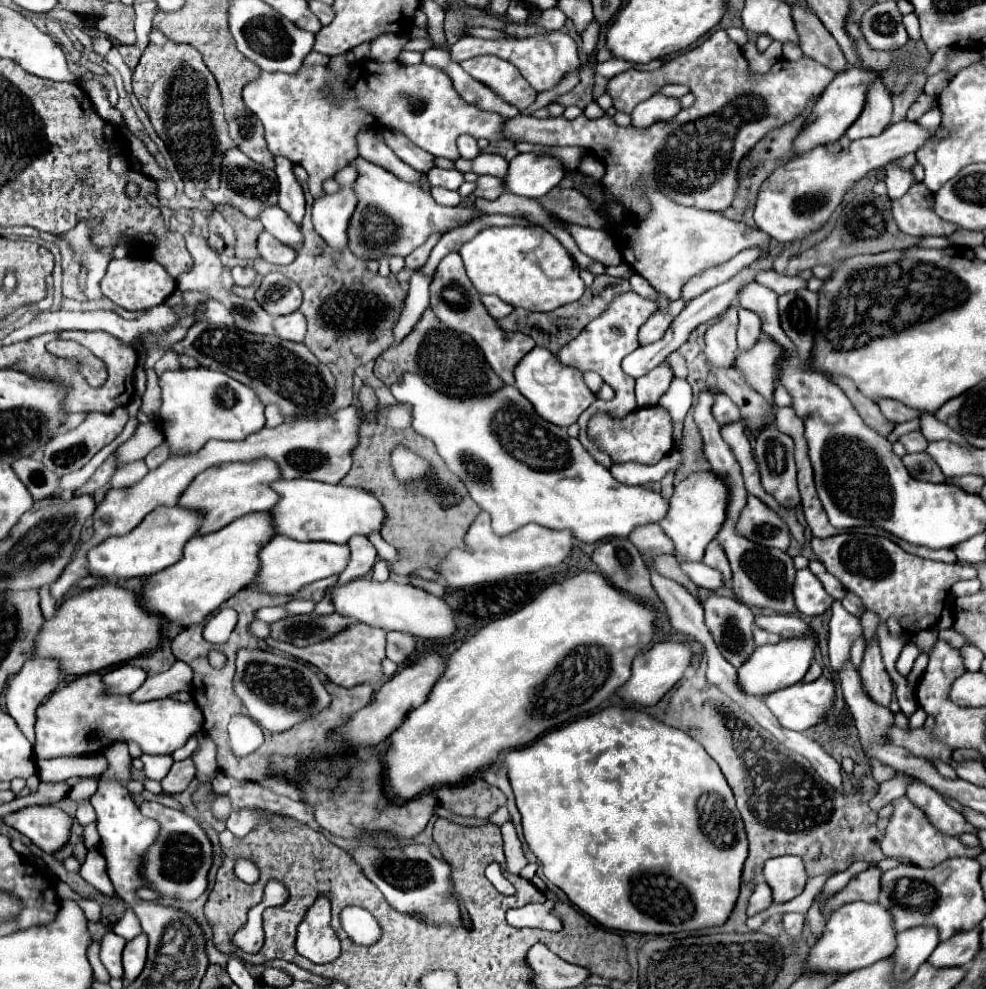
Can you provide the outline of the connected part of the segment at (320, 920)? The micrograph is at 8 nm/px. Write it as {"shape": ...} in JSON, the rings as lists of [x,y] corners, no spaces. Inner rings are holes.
{"shape":[[[319,897],[313,903],[305,921],[299,925],[299,929],[297,929],[297,951],[313,963],[331,963],[339,957],[341,945],[339,945],[335,931],[331,929],[331,907],[329,907],[329,901],[325,897]]]}

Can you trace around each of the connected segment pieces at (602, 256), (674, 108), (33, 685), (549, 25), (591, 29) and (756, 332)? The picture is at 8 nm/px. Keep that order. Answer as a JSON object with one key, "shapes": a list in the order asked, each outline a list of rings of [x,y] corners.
{"shapes":[[[[567,223],[567,231],[571,233],[571,237],[577,241],[579,249],[601,261],[603,265],[619,265],[623,263],[619,249],[615,245],[615,239],[609,231],[595,231],[591,227],[579,227],[579,225],[571,225]]],[[[655,93],[653,97],[649,97],[647,101],[639,103],[633,109],[631,125],[639,127],[639,129],[645,129],[645,127],[651,127],[657,121],[669,121],[679,111],[681,111],[679,99],[671,99],[671,97],[665,97],[661,93]]],[[[33,657],[29,659],[21,673],[13,675],[13,679],[9,681],[7,689],[5,689],[5,701],[7,701],[7,713],[15,719],[15,723],[19,725],[19,729],[23,731],[23,735],[29,739],[32,746],[35,745],[35,731],[33,731],[33,719],[35,719],[35,709],[39,707],[39,703],[49,697],[59,681],[63,677],[63,671],[61,671],[61,663],[57,659],[51,659],[51,657]]],[[[559,7],[545,10],[535,23],[531,23],[531,19],[527,19],[527,25],[537,25],[545,31],[559,31],[563,27],[563,23],[565,23],[565,15]]],[[[593,21],[585,31],[583,31],[583,53],[591,55],[597,47],[597,35],[599,35],[599,25]]],[[[739,309],[739,331],[737,331],[737,343],[739,343],[739,353],[745,353],[751,349],[761,335],[761,321],[755,313]]]]}

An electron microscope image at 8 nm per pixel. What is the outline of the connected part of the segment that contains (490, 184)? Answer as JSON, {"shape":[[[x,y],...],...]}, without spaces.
{"shape":[[[481,175],[481,177],[479,177],[479,181],[477,181],[477,191],[475,191],[475,193],[471,193],[471,197],[467,197],[461,205],[473,207],[473,201],[475,201],[477,197],[483,197],[483,199],[489,199],[489,201],[491,201],[491,199],[495,199],[495,197],[499,197],[499,195],[503,195],[503,193],[505,193],[503,185],[505,185],[505,181],[503,181],[501,177]]]}

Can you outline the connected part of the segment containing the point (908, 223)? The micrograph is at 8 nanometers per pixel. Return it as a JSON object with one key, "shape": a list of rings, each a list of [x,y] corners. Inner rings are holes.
{"shape":[[[915,183],[901,199],[895,199],[891,203],[891,213],[897,227],[913,237],[923,235],[949,237],[957,227],[943,221],[941,217],[935,217],[935,213],[931,213],[931,201],[933,193],[923,183]]]}

